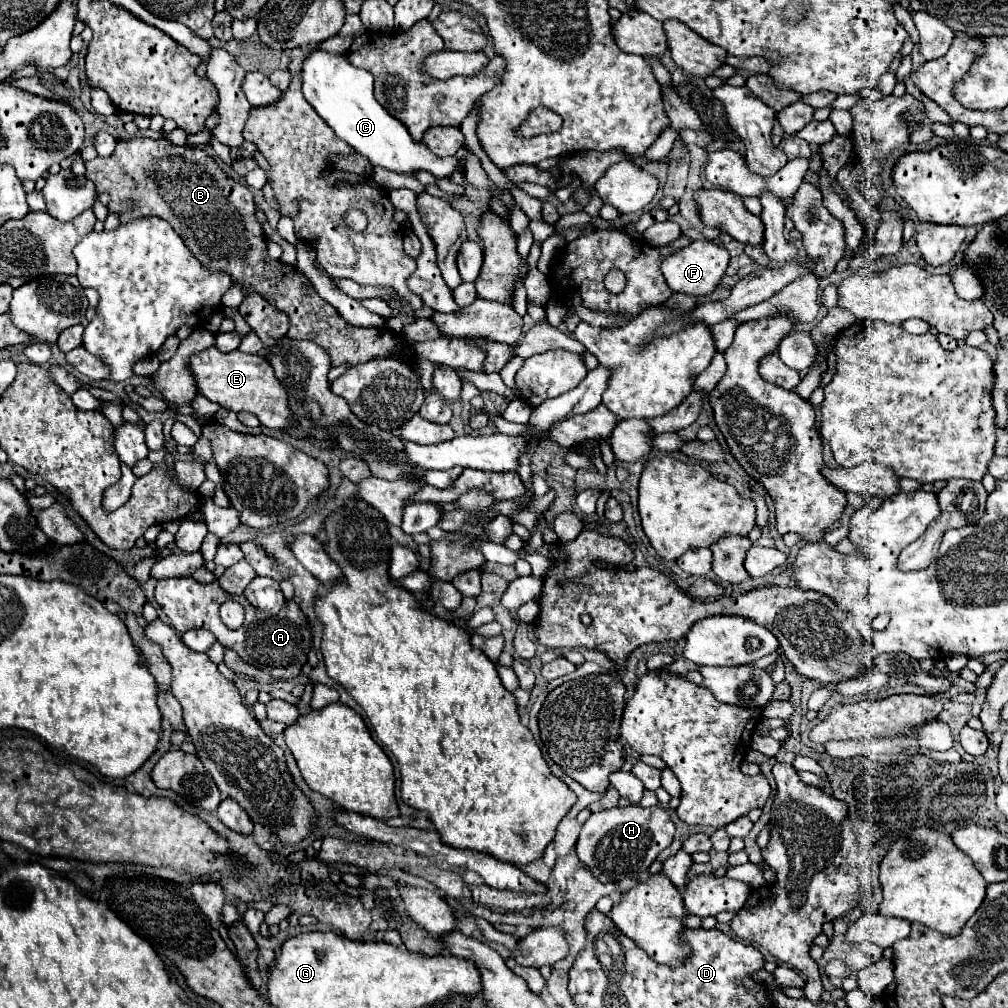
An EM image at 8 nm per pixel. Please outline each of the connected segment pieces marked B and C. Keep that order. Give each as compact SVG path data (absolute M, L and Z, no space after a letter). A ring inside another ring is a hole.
M164 138L120 140L112 156L98 156L86 162L86 178L94 182L98 194L120 194L110 196L110 212L136 212L136 216L142 218L158 216L170 222L202 266L230 274L234 284L242 286L244 296L254 290L282 310L290 318L286 336L316 342L330 354L332 366L356 366L376 358L398 358L408 364L416 360L412 346L404 344L400 334L390 334L388 328L348 324L334 306L326 304L326 300L314 292L294 266L272 260L266 254L266 238L260 222L256 222L256 204L250 190L230 178L204 150L176 146ZM128 202L134 202L134 208L130 208Z
M314 48L302 62L302 92L308 104L318 112L320 118L336 132L338 138L346 140L356 152L366 156L372 166L384 166L394 172L414 174L416 170L428 170L434 176L450 176L458 172L460 160L438 158L422 142L414 142L402 122L392 118L372 92L374 78L364 68L356 68L346 56Z

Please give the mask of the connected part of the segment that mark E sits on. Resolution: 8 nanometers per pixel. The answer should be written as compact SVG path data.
M210 346L188 360L188 368L196 382L196 392L206 396L212 402L218 402L220 406L234 410L234 412L250 412L254 414L262 426L280 430L286 426L292 426L292 412L288 410L286 392L276 380L270 364L258 356L258 354L244 354L240 350L234 352L220 352L216 346Z

